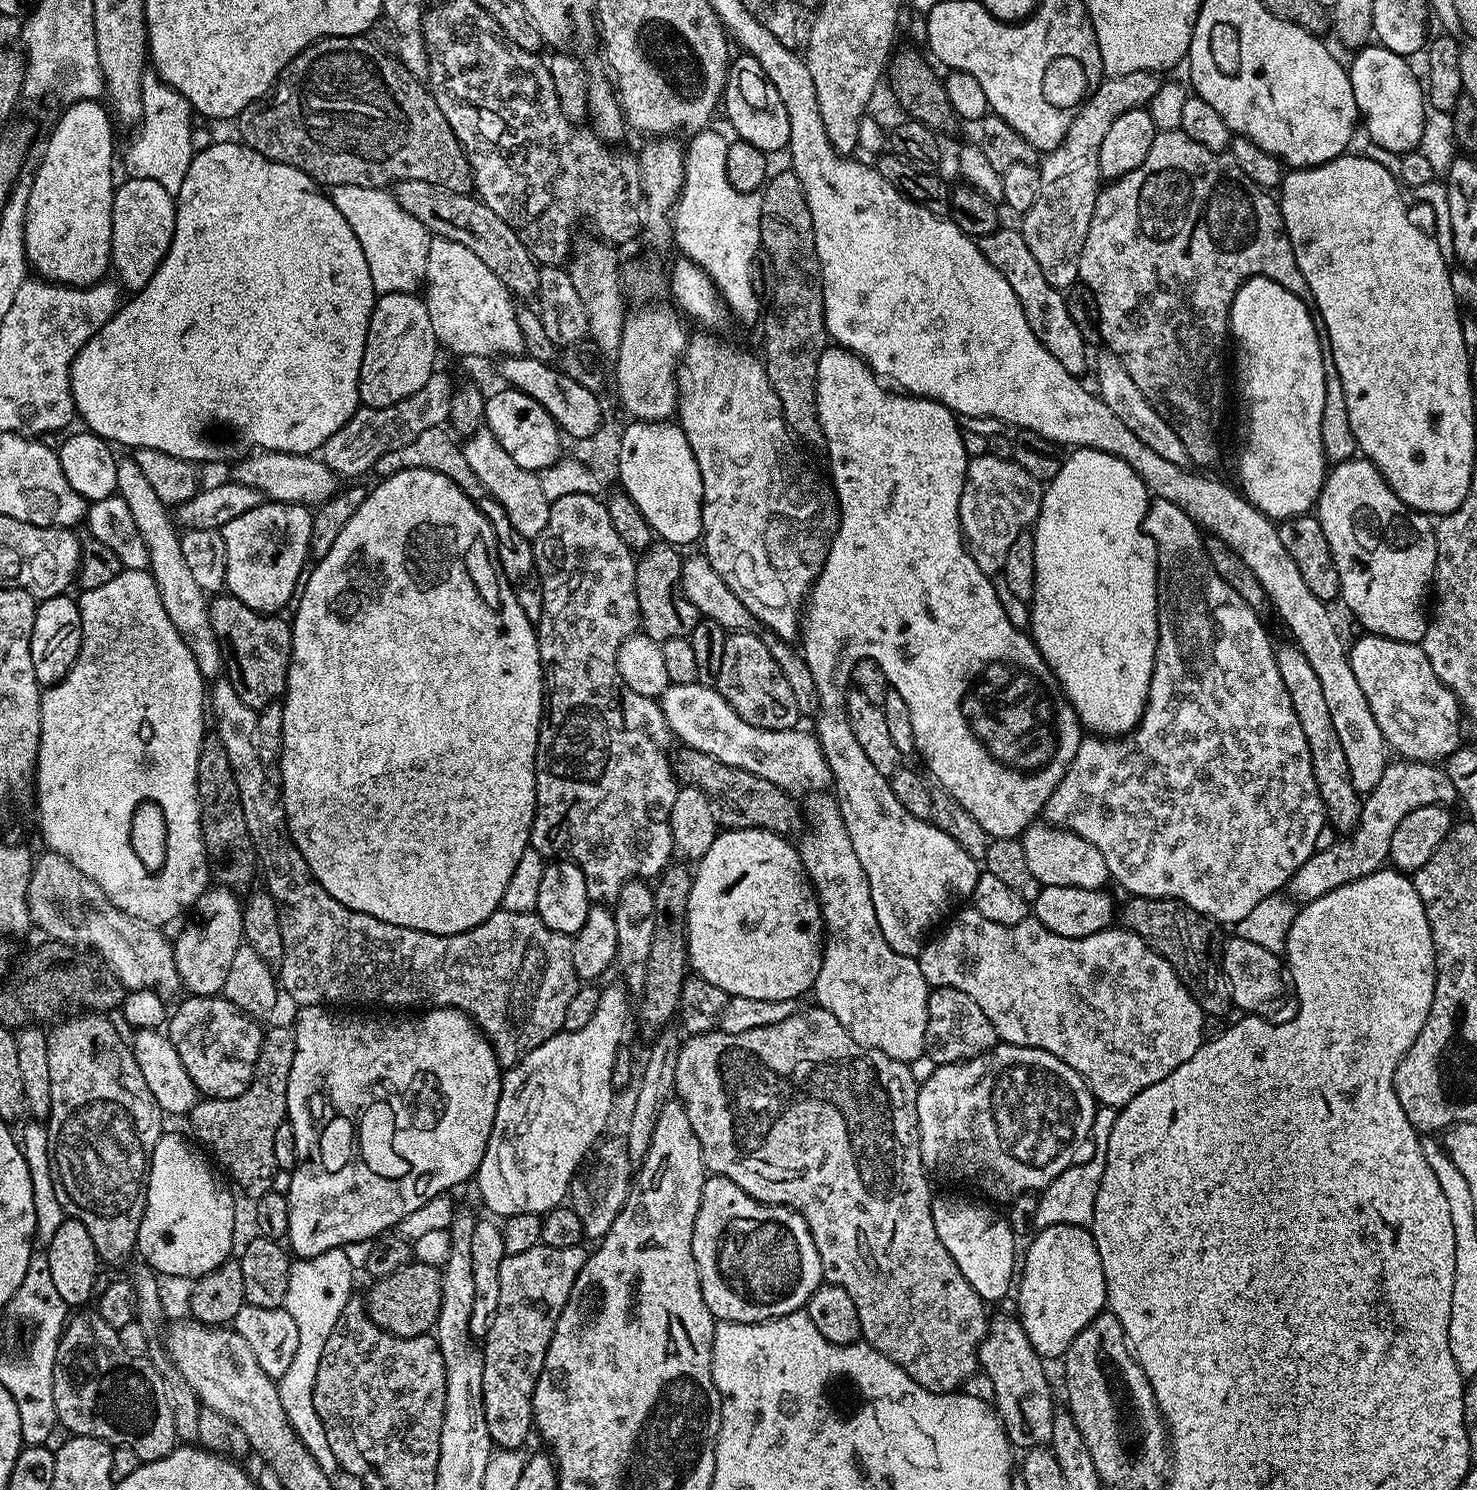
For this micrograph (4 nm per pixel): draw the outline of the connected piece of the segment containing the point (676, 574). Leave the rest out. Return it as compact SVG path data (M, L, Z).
M663 542L653 543L636 562L636 593L640 607L640 628L651 640L665 641L670 638L689 637L702 615L686 596L680 579L684 560L677 549Z

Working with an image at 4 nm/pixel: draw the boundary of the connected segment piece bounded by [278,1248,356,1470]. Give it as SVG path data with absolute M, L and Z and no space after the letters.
M331 1248L320 1255L295 1259L288 1271L287 1294L283 1307L294 1319L298 1327L298 1351L294 1354L294 1362L290 1362L290 1370L278 1378L280 1401L284 1407L286 1418L296 1431L297 1440L308 1448L308 1453L326 1470L336 1464L330 1445L326 1442L322 1420L314 1408L314 1382L317 1377L318 1362L321 1361L322 1350L331 1330L338 1325L345 1307L352 1299L356 1269L350 1264L343 1248Z

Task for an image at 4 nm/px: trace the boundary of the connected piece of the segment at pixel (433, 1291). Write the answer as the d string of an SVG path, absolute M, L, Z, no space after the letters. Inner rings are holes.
M409 1262L394 1274L381 1276L368 1292L366 1311L368 1317L382 1330L396 1336L422 1336L431 1333L440 1313L441 1273L430 1265Z

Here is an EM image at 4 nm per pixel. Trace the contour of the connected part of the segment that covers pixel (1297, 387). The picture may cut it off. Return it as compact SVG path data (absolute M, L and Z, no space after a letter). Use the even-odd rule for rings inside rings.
M1265 276L1245 280L1230 306L1228 326L1234 344L1236 340L1236 372L1244 376L1240 388L1244 391L1244 420L1248 423L1244 432L1246 444L1236 456L1238 488L1263 516L1269 516L1273 522L1311 513L1320 498L1326 475L1322 446L1322 414L1326 398L1324 348L1317 321L1310 308L1308 313L1308 308L1309 305L1290 294L1286 286Z

